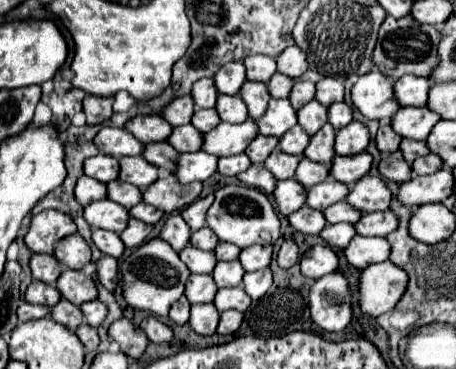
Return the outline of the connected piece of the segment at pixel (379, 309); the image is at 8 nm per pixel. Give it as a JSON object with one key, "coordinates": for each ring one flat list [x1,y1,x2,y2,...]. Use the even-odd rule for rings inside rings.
{"coordinates":[[391,261,373,263,359,275,359,307,365,315,379,317,391,311,407,289,407,275]]}

